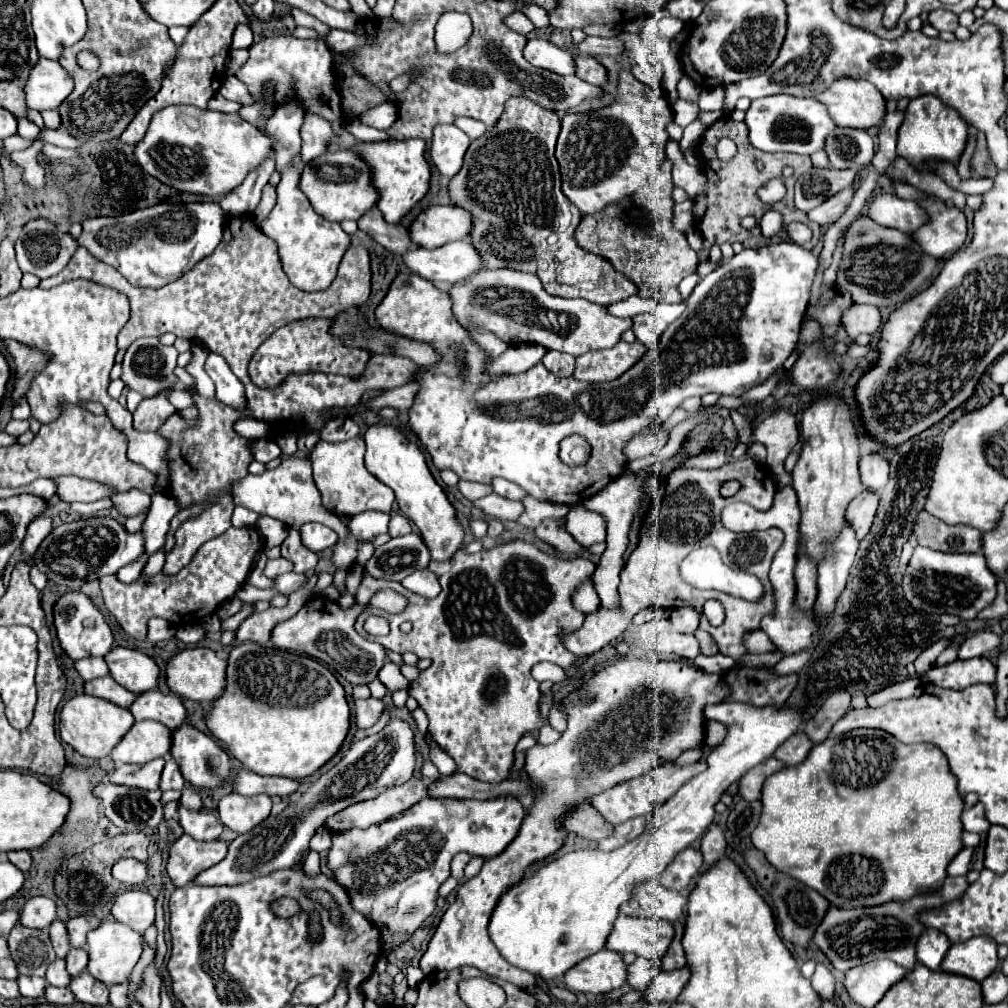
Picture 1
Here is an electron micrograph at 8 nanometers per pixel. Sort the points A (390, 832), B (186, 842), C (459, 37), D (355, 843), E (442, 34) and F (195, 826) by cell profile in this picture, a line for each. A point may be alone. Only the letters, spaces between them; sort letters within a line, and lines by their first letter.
A D
B
C E
F

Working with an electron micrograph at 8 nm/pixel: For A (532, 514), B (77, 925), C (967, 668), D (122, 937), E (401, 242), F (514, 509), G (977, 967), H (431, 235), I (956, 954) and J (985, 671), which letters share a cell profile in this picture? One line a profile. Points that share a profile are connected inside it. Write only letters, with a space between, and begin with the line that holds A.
A
B
C J
D
E
F
G I
H

